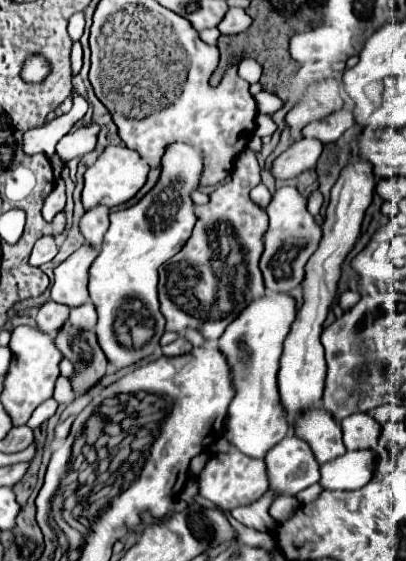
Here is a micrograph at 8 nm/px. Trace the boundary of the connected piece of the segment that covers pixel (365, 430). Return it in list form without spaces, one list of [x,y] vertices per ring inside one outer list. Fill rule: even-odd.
[[[352,414],[340,422],[344,432],[346,450],[376,450],[376,440],[380,436],[380,422],[370,414]]]

